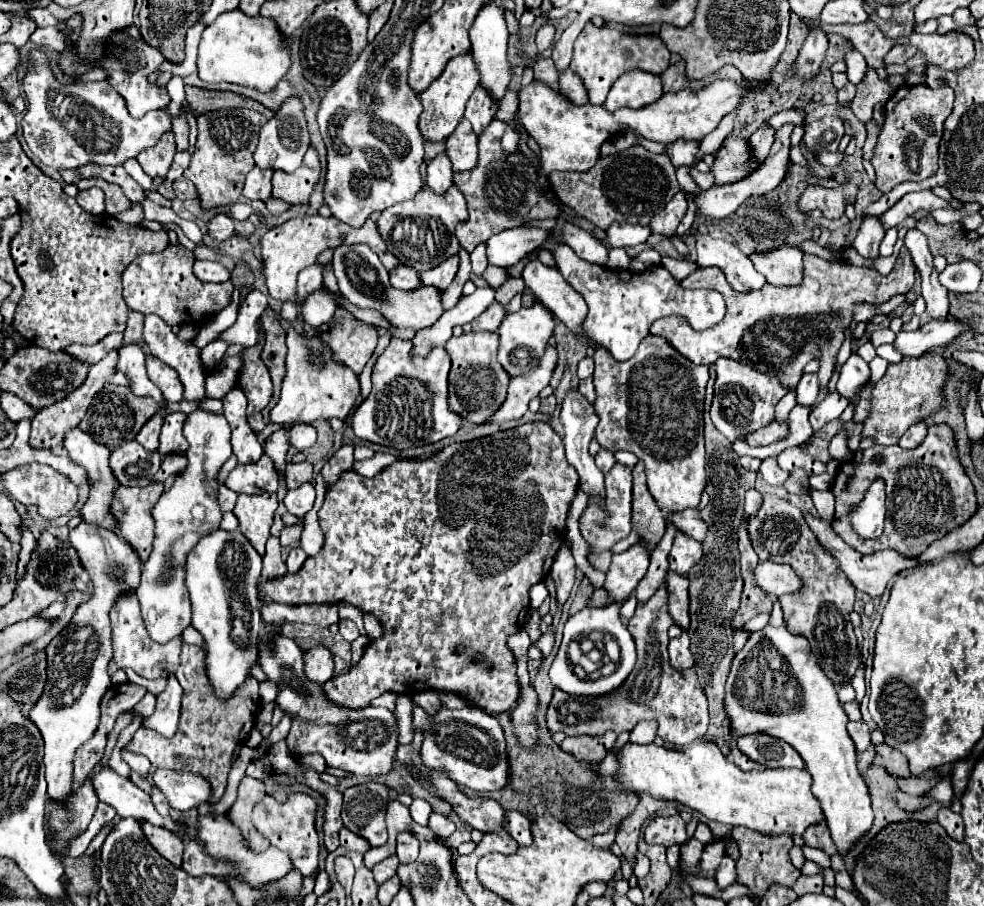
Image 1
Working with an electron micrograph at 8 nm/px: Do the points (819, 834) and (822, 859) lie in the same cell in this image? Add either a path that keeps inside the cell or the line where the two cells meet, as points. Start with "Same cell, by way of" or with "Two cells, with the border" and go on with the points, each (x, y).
Two cells, with the border (804, 844), (808, 844), (809, 846), (815, 848), (821, 848), (821, 850), (824, 850), (830, 857), (832, 857)

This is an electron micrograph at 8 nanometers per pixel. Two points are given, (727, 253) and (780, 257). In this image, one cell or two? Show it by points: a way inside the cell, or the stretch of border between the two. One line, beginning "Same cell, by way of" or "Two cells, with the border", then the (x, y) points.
Two cells, with the border (748, 255), (755, 268), (765, 276), (766, 283)

